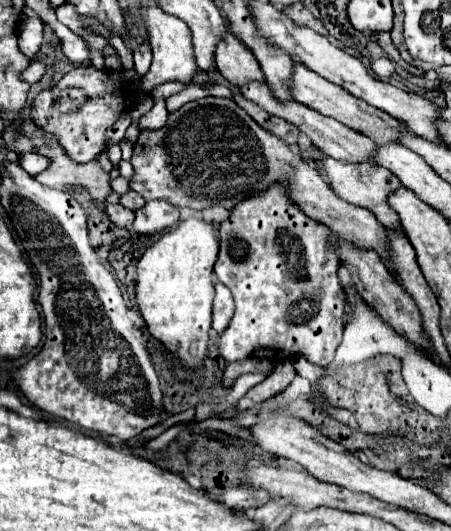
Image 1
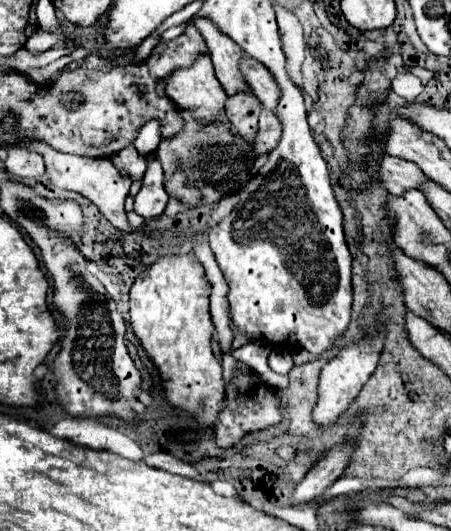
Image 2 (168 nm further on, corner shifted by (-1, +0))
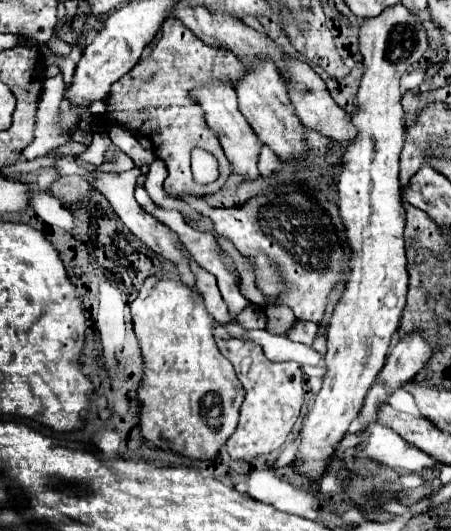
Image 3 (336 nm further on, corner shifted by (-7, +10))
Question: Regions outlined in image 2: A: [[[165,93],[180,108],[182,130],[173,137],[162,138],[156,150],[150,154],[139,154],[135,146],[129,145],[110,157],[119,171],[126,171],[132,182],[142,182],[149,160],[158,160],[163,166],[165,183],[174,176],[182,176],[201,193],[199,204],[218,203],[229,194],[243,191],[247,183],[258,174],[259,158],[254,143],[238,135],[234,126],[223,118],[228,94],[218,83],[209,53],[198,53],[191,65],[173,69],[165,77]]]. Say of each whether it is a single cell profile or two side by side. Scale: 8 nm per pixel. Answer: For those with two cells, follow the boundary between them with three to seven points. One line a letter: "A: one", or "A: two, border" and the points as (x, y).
A: two, border (180, 109), (189, 108), (202, 121), (222, 118)

